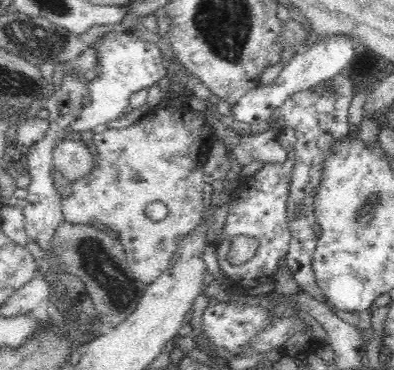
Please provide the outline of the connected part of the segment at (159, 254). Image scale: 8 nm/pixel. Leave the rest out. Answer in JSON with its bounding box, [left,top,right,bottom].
[62,98,217,285]

